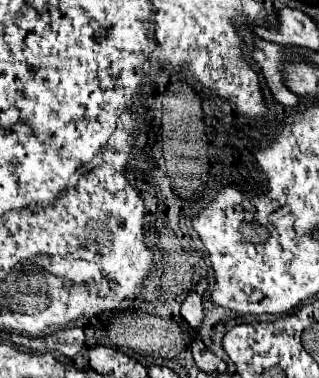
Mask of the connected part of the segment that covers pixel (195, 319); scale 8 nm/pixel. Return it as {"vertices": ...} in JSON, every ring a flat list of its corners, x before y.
{"vertices":[[192,291,186,301,182,303,182,317,194,327,198,329,202,319,204,319,204,307,202,307,202,295,198,291]]}

